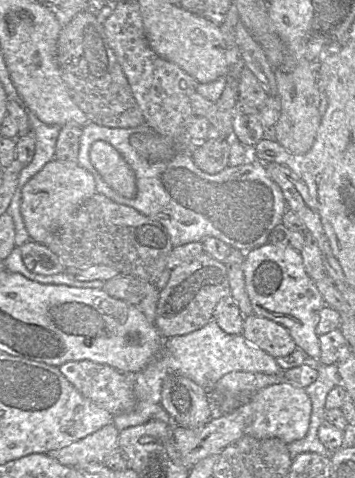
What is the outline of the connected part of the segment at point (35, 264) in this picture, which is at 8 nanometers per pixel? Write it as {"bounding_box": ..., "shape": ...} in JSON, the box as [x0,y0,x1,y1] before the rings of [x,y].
{"bounding_box":[19,241,66,276],"shape":[[[30,241],[19,248],[22,260],[31,272],[45,276],[64,273],[66,267],[46,245]]]}

